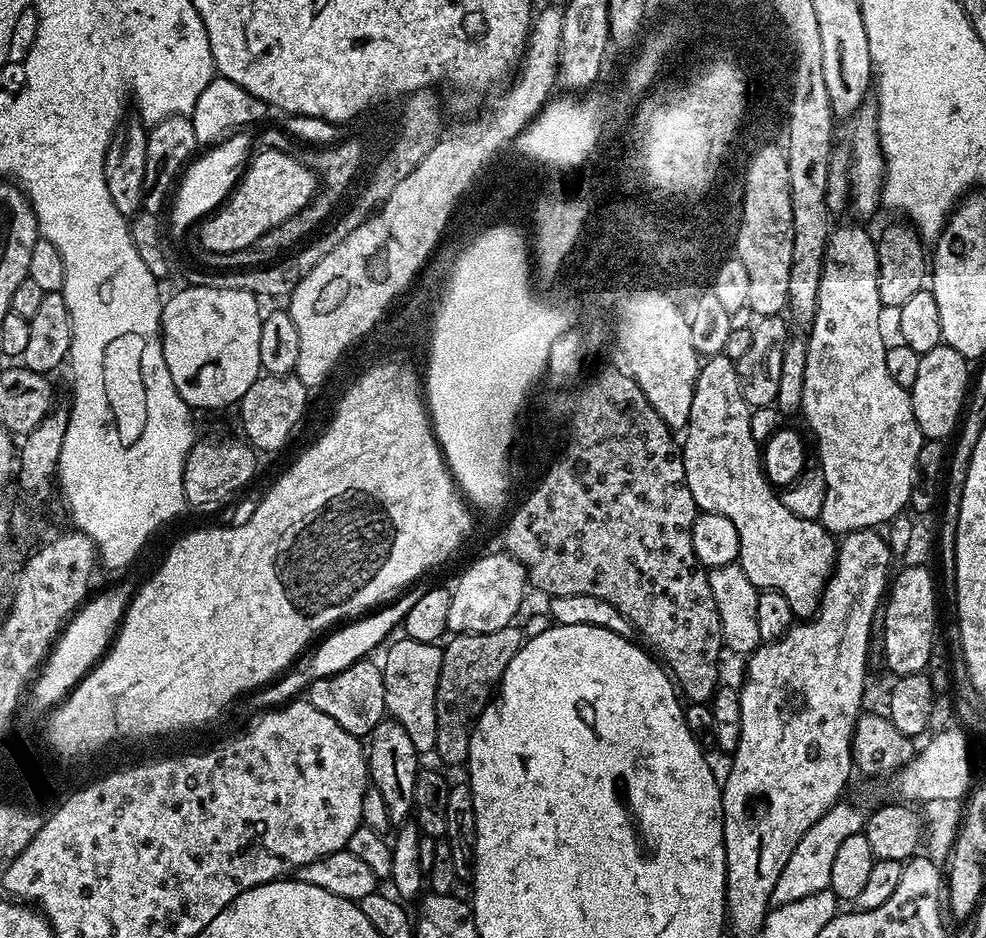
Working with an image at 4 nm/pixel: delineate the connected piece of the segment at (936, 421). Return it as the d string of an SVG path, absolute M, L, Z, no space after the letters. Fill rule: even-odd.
M943 342L934 346L934 350L921 355L918 362L918 378L910 389L910 395L914 406L914 418L925 440L947 441L948 435L957 431L966 408L966 397L970 392L968 368L969 361L965 360L962 354L958 354L958 350Z

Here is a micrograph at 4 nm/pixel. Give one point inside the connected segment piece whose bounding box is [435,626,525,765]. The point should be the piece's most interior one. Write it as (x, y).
(473, 663)

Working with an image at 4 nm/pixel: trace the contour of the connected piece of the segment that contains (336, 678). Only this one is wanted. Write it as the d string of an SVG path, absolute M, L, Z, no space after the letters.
M372 658L360 659L346 666L340 673L313 679L306 688L306 699L322 714L330 714L342 730L364 738L372 733L380 721L385 719L384 687L382 686L381 665Z

